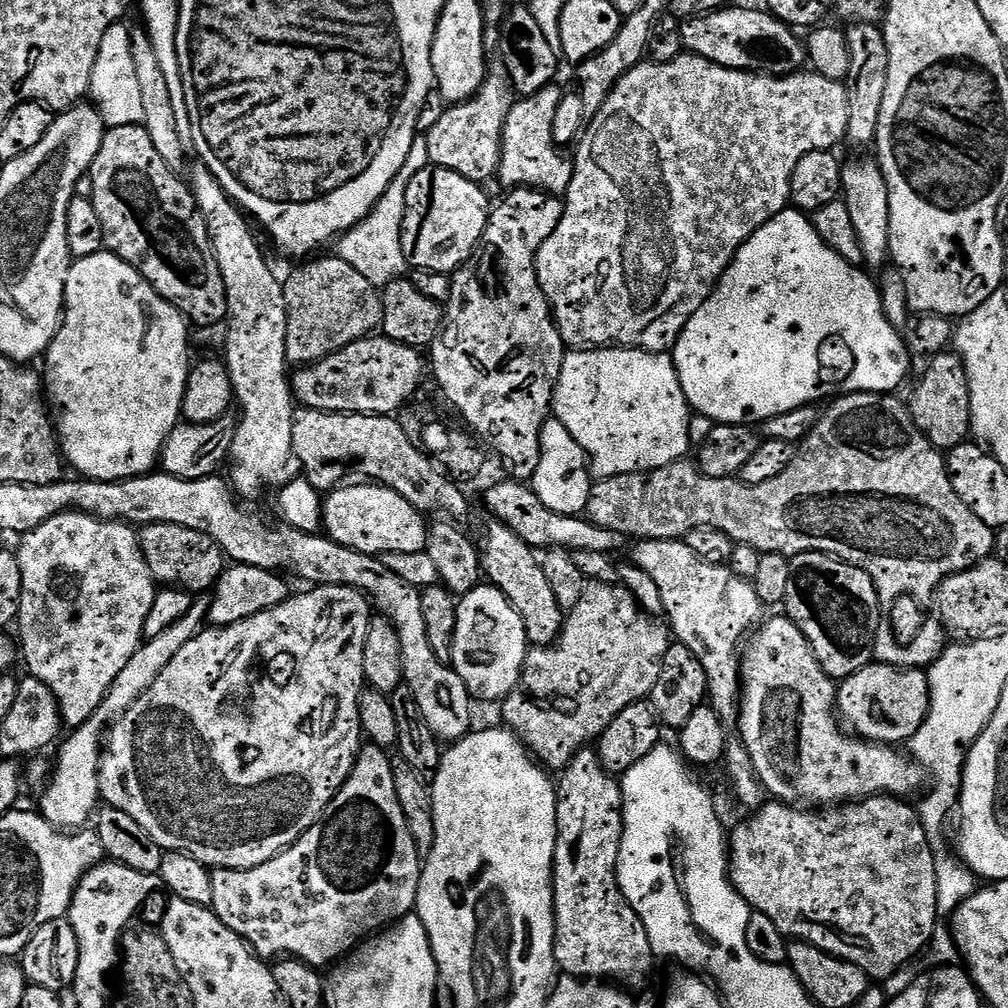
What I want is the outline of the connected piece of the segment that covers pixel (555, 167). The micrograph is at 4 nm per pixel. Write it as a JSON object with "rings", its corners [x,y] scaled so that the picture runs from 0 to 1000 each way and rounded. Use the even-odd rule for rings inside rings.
{"rings":[[[545,85],[529,95],[521,95],[513,98],[509,102],[506,113],[502,117],[502,125],[498,135],[498,153],[496,154],[496,164],[492,170],[491,178],[496,179],[500,188],[510,187],[534,187],[546,194],[557,196],[563,193],[563,186],[567,180],[567,169],[569,159],[566,154],[559,155],[556,147],[552,144],[552,139],[548,136],[551,129],[552,114],[556,111],[556,91],[552,85]]]}

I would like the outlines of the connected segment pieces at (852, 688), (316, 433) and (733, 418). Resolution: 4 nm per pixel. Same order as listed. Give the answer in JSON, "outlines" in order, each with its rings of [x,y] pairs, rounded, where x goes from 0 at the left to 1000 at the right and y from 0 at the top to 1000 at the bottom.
{"outlines":[[[[866,657],[832,676],[829,685],[832,713],[852,733],[878,740],[893,740],[905,734],[921,710],[922,700],[921,669],[912,663],[892,663]]],[[[303,404],[293,406],[292,411],[291,451],[302,464],[301,475],[307,476],[318,490],[338,483],[346,474],[360,474],[399,490],[417,508],[434,508],[434,513],[459,517],[464,508],[464,496],[456,485],[459,483],[413,443],[392,414],[319,409]]],[[[783,204],[777,210],[764,216],[746,233],[739,242],[730,247],[730,254],[722,263],[718,273],[710,280],[702,299],[681,319],[671,344],[666,346],[667,358],[671,360],[671,370],[677,379],[677,387],[683,396],[684,406],[688,410],[704,415],[711,421],[753,422],[755,419],[768,415],[772,411],[780,411],[797,401],[809,402],[810,397],[820,398],[842,389],[875,389],[885,391],[889,384],[901,373],[901,357],[903,350],[896,332],[884,322],[876,311],[876,296],[868,277],[860,274],[856,265],[849,265],[835,256],[815,238],[809,227],[807,219],[799,211]]]]}

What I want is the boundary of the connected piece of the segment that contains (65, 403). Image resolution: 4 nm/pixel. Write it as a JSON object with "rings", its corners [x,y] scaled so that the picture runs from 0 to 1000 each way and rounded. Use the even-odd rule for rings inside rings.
{"rings":[[[106,248],[94,250],[92,254],[75,258],[68,265],[67,275],[63,281],[63,316],[54,339],[48,344],[46,350],[48,362],[42,365],[42,377],[46,382],[46,393],[50,398],[50,409],[54,414],[54,424],[62,451],[70,463],[72,460],[79,467],[76,469],[80,473],[89,476],[127,476],[131,472],[150,469],[156,463],[159,443],[165,438],[169,427],[181,417],[179,404],[188,368],[187,341],[188,345],[188,318],[173,303],[161,297],[153,288],[153,284],[149,284],[149,280],[145,280],[145,276],[141,276],[141,272],[133,268],[133,264],[121,260],[121,256],[117,256],[112,250]]]}

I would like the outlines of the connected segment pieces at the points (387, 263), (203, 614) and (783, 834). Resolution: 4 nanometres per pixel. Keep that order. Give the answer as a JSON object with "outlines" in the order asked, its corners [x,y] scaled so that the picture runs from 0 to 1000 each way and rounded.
{"outlines":[[[[414,137],[407,145],[407,153],[403,153],[403,161],[399,169],[387,181],[387,185],[375,196],[375,200],[367,208],[367,212],[359,220],[355,220],[347,229],[336,235],[335,252],[359,276],[363,276],[370,284],[386,282],[388,278],[398,277],[403,270],[403,259],[399,248],[399,228],[401,227],[401,213],[403,212],[403,188],[407,188],[407,177],[415,173],[415,169],[426,166],[425,140],[421,137]]],[[[191,594],[185,613],[181,613],[177,617],[173,617],[173,621],[161,625],[161,629],[157,629],[157,633],[144,634],[140,638],[139,644],[133,649],[133,653],[129,653],[129,657],[125,657],[121,669],[117,669],[117,673],[111,678],[111,684],[105,688],[101,700],[97,700],[94,708],[68,729],[71,731],[67,735],[64,733],[59,739],[59,742],[61,741],[60,751],[57,752],[56,758],[54,754],[54,765],[43,783],[43,785],[45,784],[44,791],[41,792],[40,799],[38,799],[40,809],[54,820],[61,823],[79,823],[86,818],[83,816],[87,813],[89,813],[88,814],[92,813],[101,794],[99,789],[99,751],[101,735],[104,733],[105,727],[121,708],[125,708],[125,704],[129,704],[129,700],[133,700],[133,696],[137,696],[137,692],[141,692],[141,688],[145,688],[145,685],[149,685],[149,681],[153,681],[153,677],[157,677],[157,669],[161,669],[161,665],[165,665],[165,661],[169,661],[173,649],[177,649],[177,645],[181,645],[181,641],[185,641],[185,637],[188,637],[200,626],[206,615],[206,600],[205,594]]],[[[874,788],[862,790],[859,794],[838,796],[832,800],[821,800],[816,804],[799,804],[794,800],[787,800],[777,796],[758,796],[745,807],[743,813],[738,813],[730,822],[725,822],[722,839],[722,872],[730,881],[730,886],[742,896],[746,905],[755,905],[776,923],[776,927],[783,934],[795,933],[819,946],[829,948],[849,956],[866,973],[877,974],[888,966],[892,960],[897,960],[917,939],[926,936],[930,928],[929,912],[931,906],[931,883],[929,882],[929,868],[927,867],[927,847],[921,834],[919,823],[913,814],[913,807],[908,801],[901,799],[900,793],[891,790]]]]}

